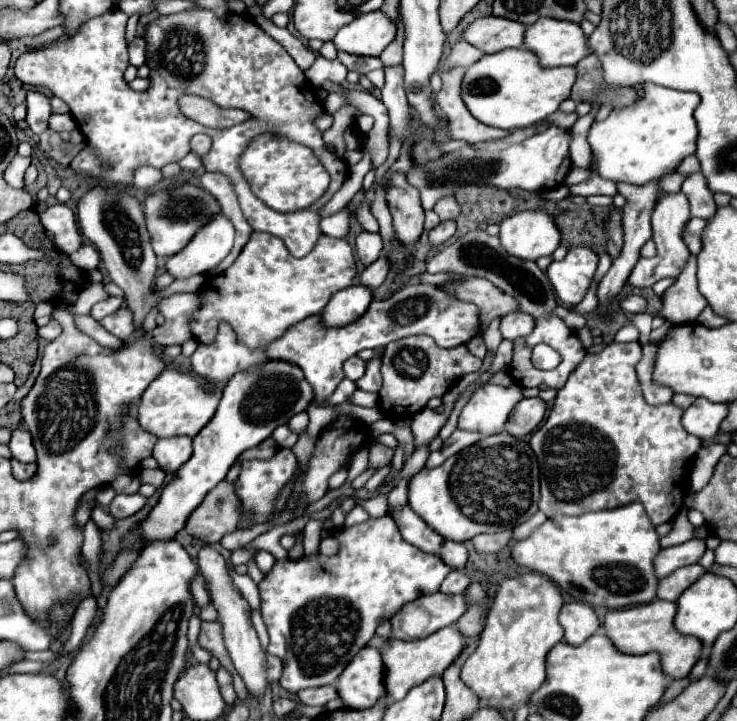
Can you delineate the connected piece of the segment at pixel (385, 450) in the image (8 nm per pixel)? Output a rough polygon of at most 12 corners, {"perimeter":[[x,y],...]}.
{"perimeter":[[380,443],[370,445],[370,467],[392,461],[394,449]]}

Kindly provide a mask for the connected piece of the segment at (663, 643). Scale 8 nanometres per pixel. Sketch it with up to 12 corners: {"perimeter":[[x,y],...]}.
{"perimeter":[[676,603],[608,611],[604,631],[622,653],[660,653],[684,679],[702,643],[674,627]]}

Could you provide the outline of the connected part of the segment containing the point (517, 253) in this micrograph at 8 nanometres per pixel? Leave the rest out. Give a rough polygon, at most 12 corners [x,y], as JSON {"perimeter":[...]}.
{"perimeter":[[544,211],[500,225],[500,245],[518,259],[552,255],[560,231]]}

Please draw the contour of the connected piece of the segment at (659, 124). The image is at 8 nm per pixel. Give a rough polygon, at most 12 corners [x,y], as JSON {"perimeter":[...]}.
{"perimeter":[[642,85],[592,123],[604,179],[644,185],[696,153],[700,95]]}

